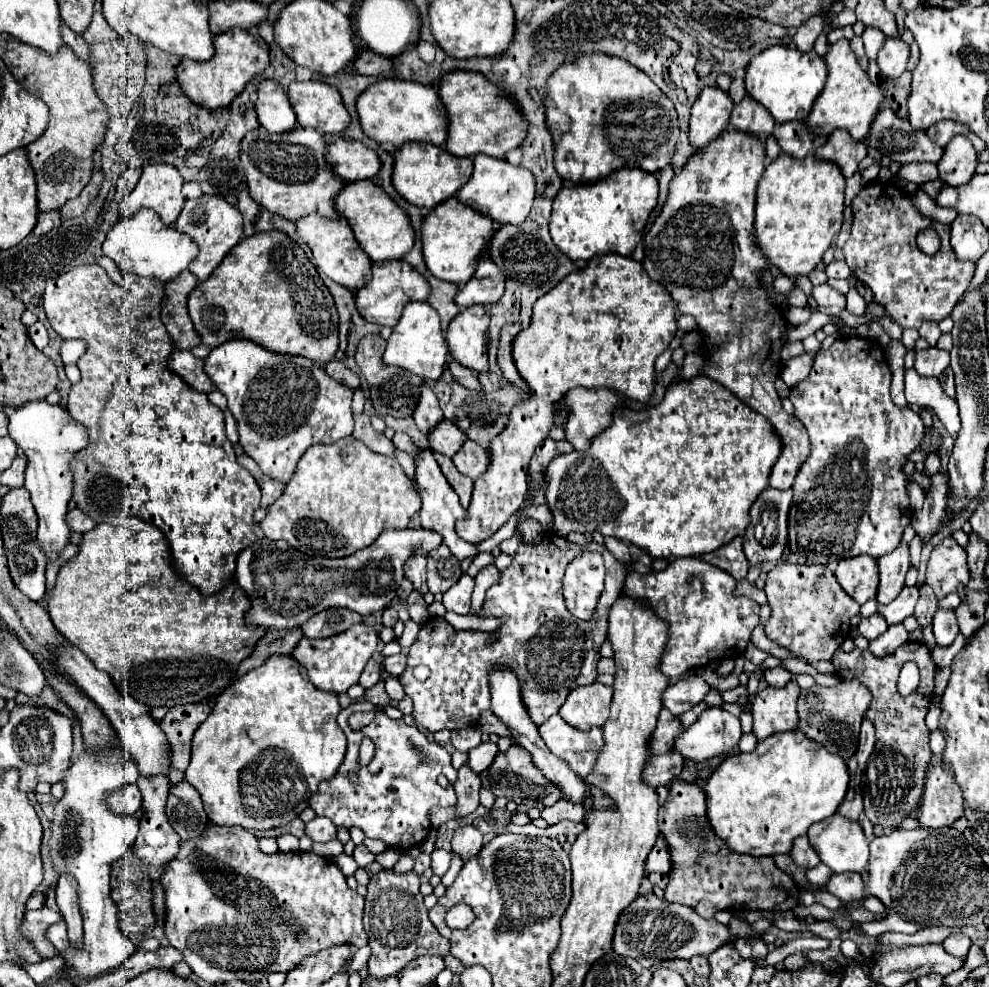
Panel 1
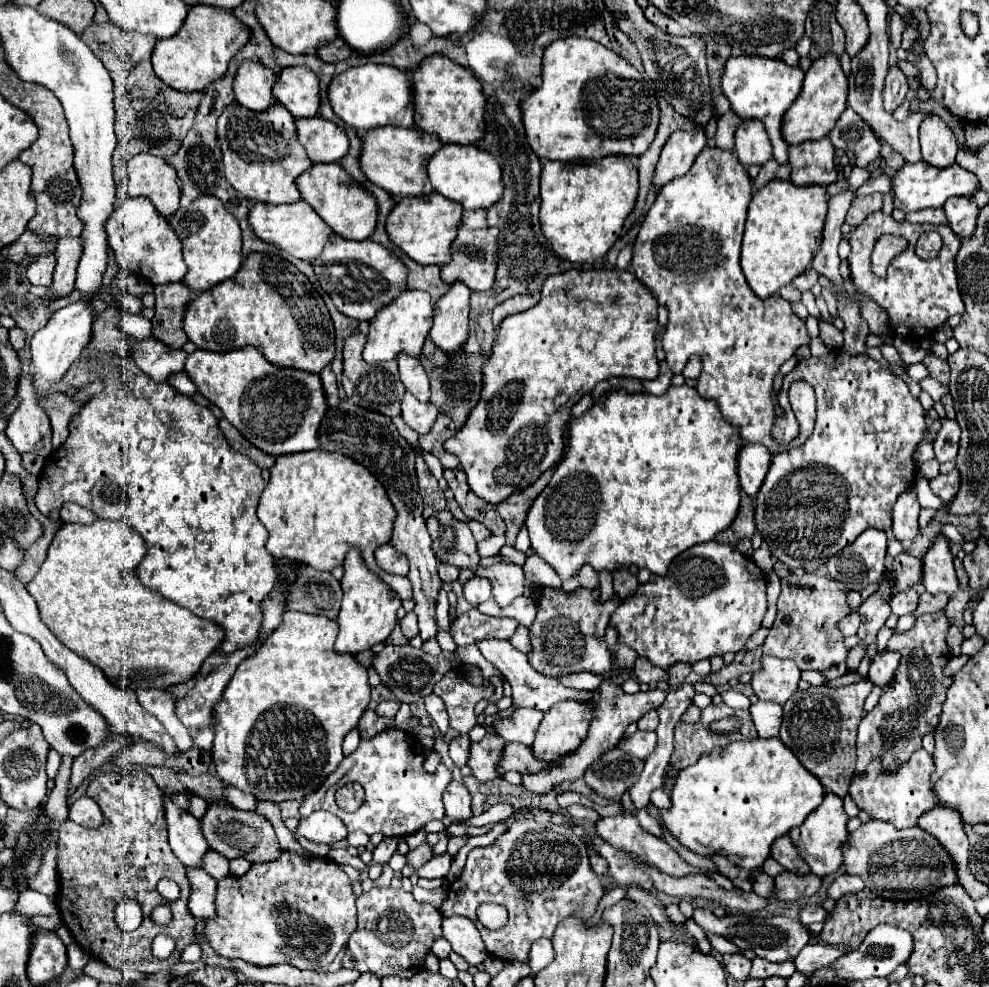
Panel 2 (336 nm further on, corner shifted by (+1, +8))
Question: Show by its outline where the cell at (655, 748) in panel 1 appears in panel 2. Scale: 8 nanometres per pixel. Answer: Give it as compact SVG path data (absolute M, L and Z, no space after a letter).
M505 743L501 761L497 763L497 773L501 777L509 771L519 771L523 775L523 773L541 771L541 767L545 767L545 763L537 763L529 747L521 747L521 743Z

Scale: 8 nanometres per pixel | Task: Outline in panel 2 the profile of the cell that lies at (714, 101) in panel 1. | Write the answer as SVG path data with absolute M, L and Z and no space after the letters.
M693 127L689 131L671 133L657 161L653 185L661 189L665 183L673 181L675 177L685 175L703 147L705 147L705 131L697 131Z

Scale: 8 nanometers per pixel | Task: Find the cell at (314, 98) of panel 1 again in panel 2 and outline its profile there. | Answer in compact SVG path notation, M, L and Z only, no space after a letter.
M285 67L273 85L273 97L297 119L319 113L319 81L309 67Z

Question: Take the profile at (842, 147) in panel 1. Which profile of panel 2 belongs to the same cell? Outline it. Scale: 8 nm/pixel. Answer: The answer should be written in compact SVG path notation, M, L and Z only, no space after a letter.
M829 137L791 145L789 147L789 165L791 165L789 181L797 187L831 185L837 179L833 157L835 157L835 147L831 145Z

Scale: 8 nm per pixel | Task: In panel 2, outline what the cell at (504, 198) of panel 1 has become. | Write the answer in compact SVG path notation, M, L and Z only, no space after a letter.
M443 145L427 165L427 173L431 185L443 197L463 205L465 211L471 209L487 209L495 205L503 195L503 181L501 181L501 167L493 155L475 145Z

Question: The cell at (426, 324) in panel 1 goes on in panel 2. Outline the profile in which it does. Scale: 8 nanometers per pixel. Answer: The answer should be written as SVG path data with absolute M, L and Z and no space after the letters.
M403 291L399 299L393 299L387 307L377 311L377 315L369 321L369 335L367 335L367 345L363 351L363 359L367 363L375 361L391 361L395 359L401 351L419 357L423 349L423 341L429 335L431 329L431 319L433 319L433 303L427 291Z

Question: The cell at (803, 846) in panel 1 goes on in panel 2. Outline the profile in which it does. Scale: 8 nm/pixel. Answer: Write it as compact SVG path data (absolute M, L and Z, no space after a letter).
M789 835L777 839L771 845L771 857L791 873L797 873L797 875L807 875L809 873L809 867L805 867L805 861L797 855L797 849L793 847Z

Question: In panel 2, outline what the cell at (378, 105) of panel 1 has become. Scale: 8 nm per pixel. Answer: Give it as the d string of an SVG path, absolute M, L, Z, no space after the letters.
M367 63L359 67L349 67L347 71L333 77L327 89L327 97L335 115L359 133L367 133L369 129L383 125L413 125L413 99L409 79L403 71L391 65Z

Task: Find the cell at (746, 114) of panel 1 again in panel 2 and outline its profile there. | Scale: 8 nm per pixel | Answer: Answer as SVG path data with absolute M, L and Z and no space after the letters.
M757 119L743 121L735 133L735 153L743 167L765 165L771 159L771 143Z

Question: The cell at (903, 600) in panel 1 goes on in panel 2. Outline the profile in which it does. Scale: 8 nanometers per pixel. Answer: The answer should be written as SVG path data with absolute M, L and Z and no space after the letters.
M907 589L907 591L901 591L897 595L891 597L889 605L893 609L893 615L901 617L901 615L909 615L917 609L917 603L919 603L919 595L915 589Z

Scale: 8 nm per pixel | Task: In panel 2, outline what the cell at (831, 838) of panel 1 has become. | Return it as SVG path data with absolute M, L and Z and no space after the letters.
M825 793L823 803L813 813L807 815L805 823L801 827L795 827L789 831L791 843L795 845L797 853L805 859L805 863L811 867L813 875L827 877L827 875L835 873L839 869L839 865L843 863L841 847L847 839L847 829L845 829L847 821L849 821L849 817L843 811L843 799L833 793Z

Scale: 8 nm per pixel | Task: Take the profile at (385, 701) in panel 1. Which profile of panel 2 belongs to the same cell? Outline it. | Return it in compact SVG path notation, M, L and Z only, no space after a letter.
M367 711L361 721L359 721L359 733L361 733L361 739L371 739L373 735L385 731L393 727L393 719L387 719L387 717L379 717L375 711Z

